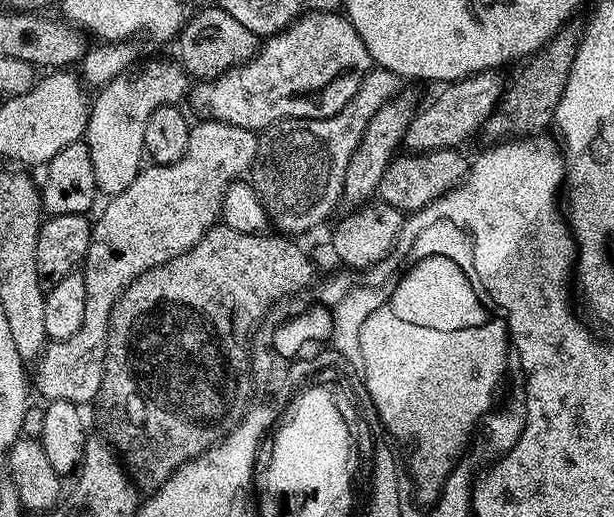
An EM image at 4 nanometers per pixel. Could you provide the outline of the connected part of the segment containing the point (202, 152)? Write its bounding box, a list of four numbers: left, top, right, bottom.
[36,119,257,405]

